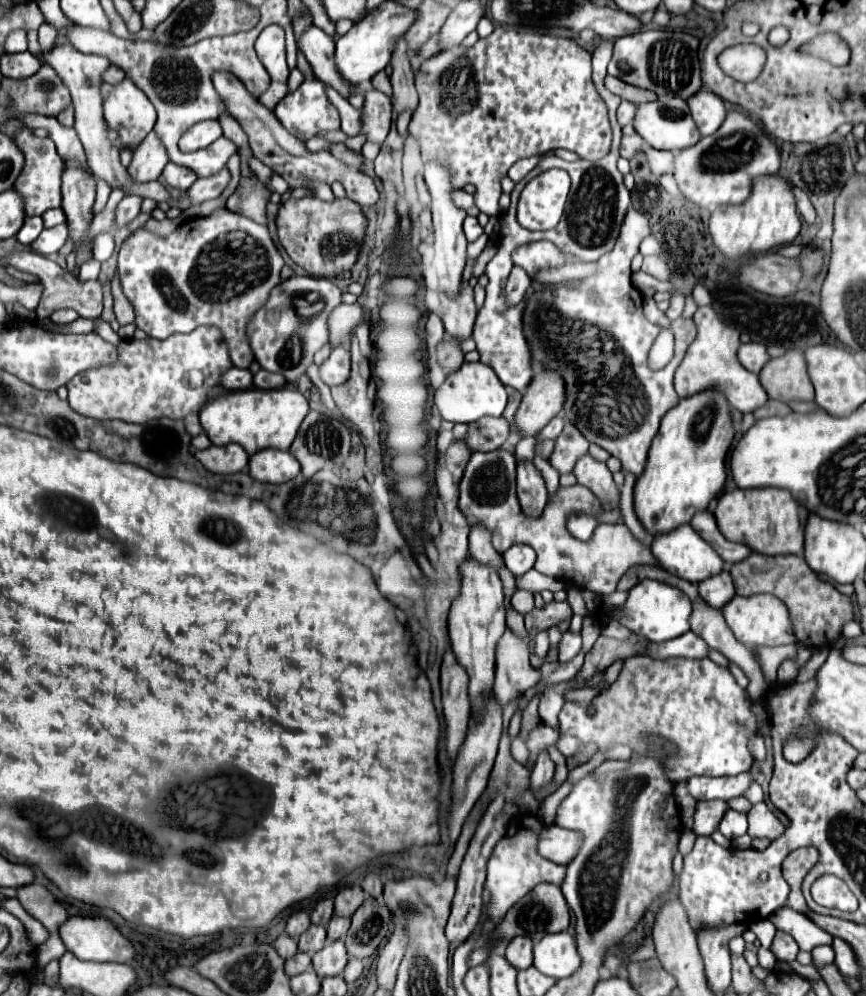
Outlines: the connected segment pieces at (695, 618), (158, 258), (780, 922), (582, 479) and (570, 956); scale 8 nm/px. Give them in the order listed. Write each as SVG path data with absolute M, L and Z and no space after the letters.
M701 597L697 603L693 603L691 631L695 635L703 637L711 649L719 651L731 663L735 663L743 669L743 673L749 677L747 695L751 697L751 701L757 701L763 695L763 691L767 691L769 685L763 679L763 673L761 673L761 669L753 657L753 651L749 647L741 645L733 637L733 633L727 627L721 611L715 611L713 607L709 607Z
M227 207L215 209L207 217L185 219L171 235L161 237L147 229L131 233L119 249L119 279L125 297L135 307L135 325L153 339L167 339L175 333L191 333L199 325L221 329L231 363L247 369L253 361L253 351L245 337L245 327L251 315L263 307L267 293L281 281L279 273L283 257L277 251L267 227L251 221L249 217L231 213Z
M789 907L777 909L775 913L769 915L769 919L779 931L787 931L797 941L799 949L803 949L803 951L813 951L815 947L831 945L831 941L833 941L833 937L827 935L815 923L811 923L811 919L807 919L807 915L801 915Z
M585 453L575 463L573 473L577 477L577 483L591 489L599 497L599 501L617 503L617 499L619 499L617 493L619 491L617 491L617 485L613 481L613 477L611 477L611 471L607 469L605 463L597 461L589 453Z
M569 931L547 933L535 945L535 967L549 977L563 979L571 977L581 967L581 957L577 953L575 937Z

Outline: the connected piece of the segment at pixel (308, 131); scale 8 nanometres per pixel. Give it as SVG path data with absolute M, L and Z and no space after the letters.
M299 53L299 69L305 73L305 81L301 83L301 87L293 93L289 93L287 97L283 97L273 110L273 113L283 123L283 127L291 133L297 135L301 141L311 139L313 135L317 135L319 131L329 131L329 129L339 129L339 113L337 109L327 101L325 97L325 89L323 83L319 79L315 79L315 75L311 73L309 63L305 61L305 57Z

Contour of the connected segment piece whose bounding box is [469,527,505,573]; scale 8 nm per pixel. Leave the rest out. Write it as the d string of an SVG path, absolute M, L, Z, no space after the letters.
M471 527L471 535L469 535L469 553L471 559L475 559L481 565L487 565L491 569L495 569L497 573L503 569L503 557L501 553L497 553L491 547L491 537L487 535L487 531L483 531L481 527Z

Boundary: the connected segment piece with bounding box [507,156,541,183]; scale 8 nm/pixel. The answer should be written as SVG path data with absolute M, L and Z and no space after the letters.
M533 156L517 161L508 171L507 175L515 182L521 181L540 161L541 156Z

